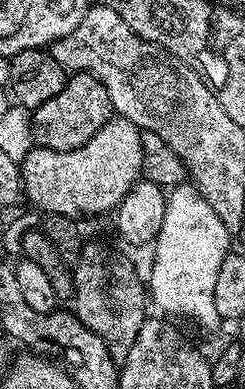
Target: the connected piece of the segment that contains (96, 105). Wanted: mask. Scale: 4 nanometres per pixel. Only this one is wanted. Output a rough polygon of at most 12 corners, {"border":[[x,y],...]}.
{"border":[[74,72],[32,110],[32,140],[81,148],[114,116],[107,87]]}

